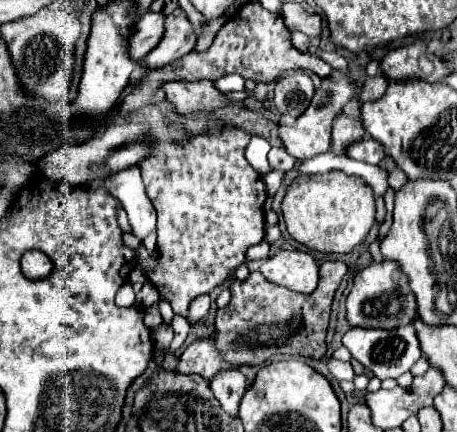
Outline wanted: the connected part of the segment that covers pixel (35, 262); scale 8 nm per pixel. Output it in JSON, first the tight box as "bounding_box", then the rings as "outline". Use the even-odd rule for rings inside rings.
{"bounding_box":[21,249,53,281],"outline":[[[31,249],[31,251],[23,253],[23,257],[21,257],[21,269],[23,269],[23,273],[25,273],[27,279],[35,281],[35,279],[47,277],[51,273],[53,265],[51,265],[49,257],[43,251]]]}

